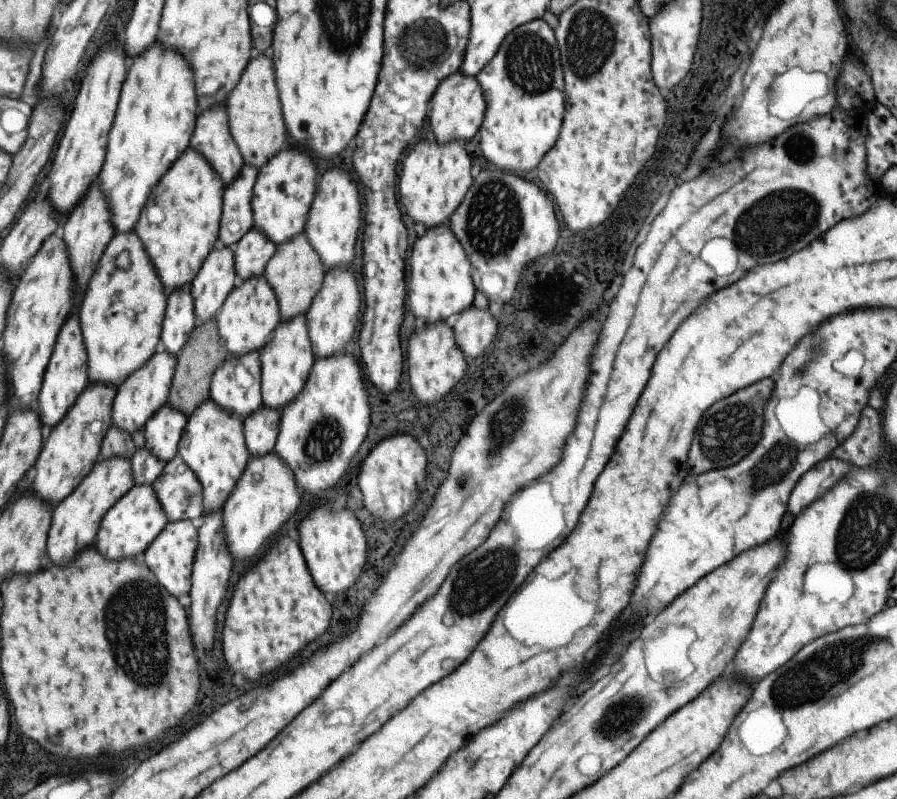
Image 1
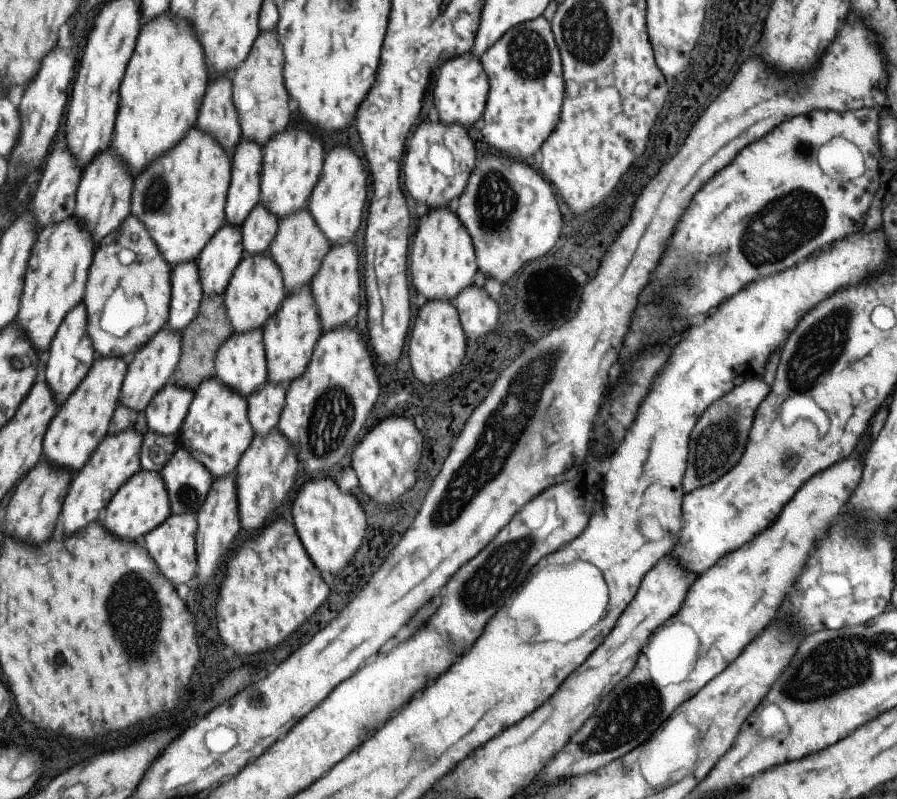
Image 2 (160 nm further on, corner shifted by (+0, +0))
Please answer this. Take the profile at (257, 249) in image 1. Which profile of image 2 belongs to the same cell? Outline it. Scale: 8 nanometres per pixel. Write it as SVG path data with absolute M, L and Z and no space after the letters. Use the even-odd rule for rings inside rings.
M257 202L240 224L241 244L245 254L265 253L275 236L278 218Z

